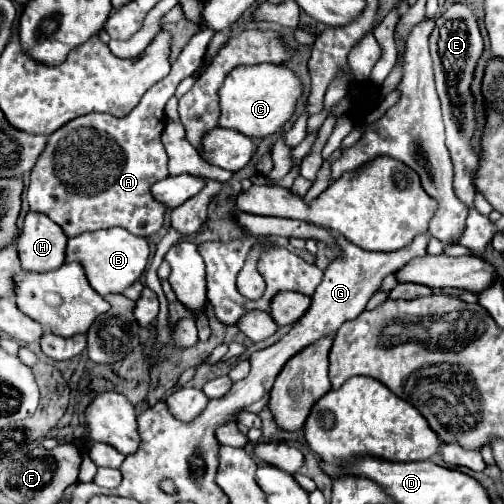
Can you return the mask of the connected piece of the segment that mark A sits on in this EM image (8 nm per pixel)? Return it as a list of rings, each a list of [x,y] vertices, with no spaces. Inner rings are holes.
[[[203,29],[193,35],[171,63],[171,73],[155,83],[129,115],[113,117],[107,113],[89,113],[49,135],[49,145],[29,177],[29,207],[53,219],[67,237],[105,227],[123,227],[139,237],[155,235],[163,227],[165,205],[155,201],[149,189],[169,175],[167,153],[161,143],[161,133],[167,123],[163,109],[177,85],[201,67],[207,43],[213,35],[213,29]]]

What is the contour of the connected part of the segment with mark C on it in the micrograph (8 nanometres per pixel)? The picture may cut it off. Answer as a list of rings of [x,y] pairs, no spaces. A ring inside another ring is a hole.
[[[269,63],[253,67],[237,67],[225,77],[223,87],[219,89],[221,97],[219,125],[237,129],[251,139],[263,139],[283,129],[283,125],[291,119],[301,95],[303,85],[289,67]]]

